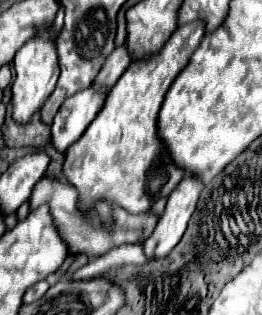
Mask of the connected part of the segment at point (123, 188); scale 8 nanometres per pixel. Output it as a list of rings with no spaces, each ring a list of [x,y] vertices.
[[[185,24],[185,28],[177,28],[157,54],[135,60],[111,88],[103,110],[69,148],[63,164],[67,182],[79,192],[81,208],[91,208],[97,200],[107,200],[131,214],[141,214],[151,208],[153,200],[169,196],[179,180],[183,180],[185,172],[173,162],[171,154],[165,154],[167,146],[157,134],[157,116],[169,86],[189,64],[203,34],[205,24]]]

